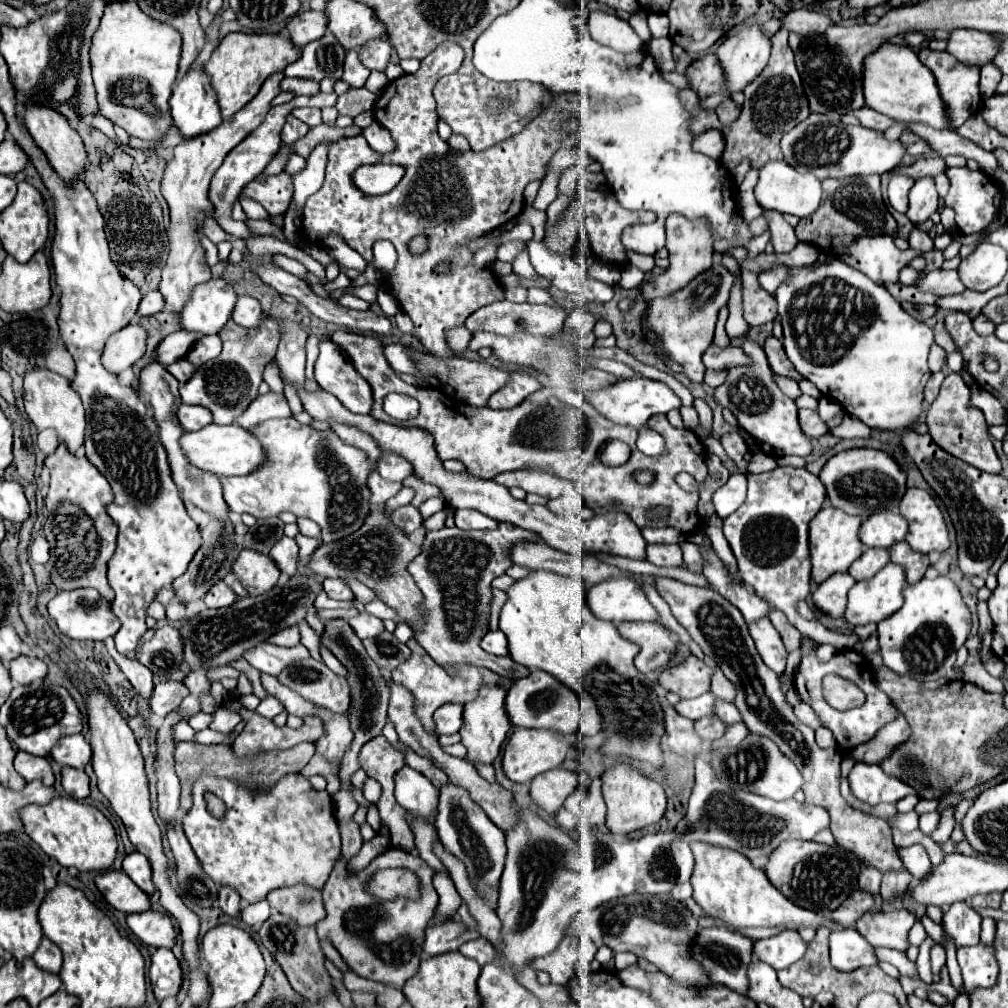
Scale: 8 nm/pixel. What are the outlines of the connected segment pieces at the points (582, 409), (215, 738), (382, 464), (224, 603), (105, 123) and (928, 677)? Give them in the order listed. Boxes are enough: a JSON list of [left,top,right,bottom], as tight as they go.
[[330,329,708,535],[194,729,232,743],[378,451,412,483],[204,581,236,609],[93,114,121,145],[878,575,972,681]]

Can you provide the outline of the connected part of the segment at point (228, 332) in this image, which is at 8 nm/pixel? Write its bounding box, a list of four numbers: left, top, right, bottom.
[180,317,280,425]

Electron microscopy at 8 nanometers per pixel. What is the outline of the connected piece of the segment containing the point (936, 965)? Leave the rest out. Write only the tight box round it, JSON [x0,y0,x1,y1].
[931,945,946,974]

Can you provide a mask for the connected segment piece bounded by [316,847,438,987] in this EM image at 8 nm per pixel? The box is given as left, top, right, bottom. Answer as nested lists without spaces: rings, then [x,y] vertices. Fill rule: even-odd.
[[[390,847],[388,851],[378,855],[368,865],[368,869],[364,869],[360,875],[354,877],[346,873],[346,865],[338,859],[336,867],[330,873],[330,879],[322,889],[326,919],[316,925],[318,939],[330,941],[356,975],[378,983],[390,983],[402,987],[410,977],[418,973],[424,929],[430,923],[434,909],[438,905],[438,895],[436,889],[432,887],[432,877],[434,871],[418,855],[406,853],[396,847]],[[384,867],[404,867],[414,871],[420,877],[420,891],[422,891],[420,899],[376,901],[376,897],[368,895],[364,891],[364,883],[370,879],[370,875],[376,869],[384,869]]]

